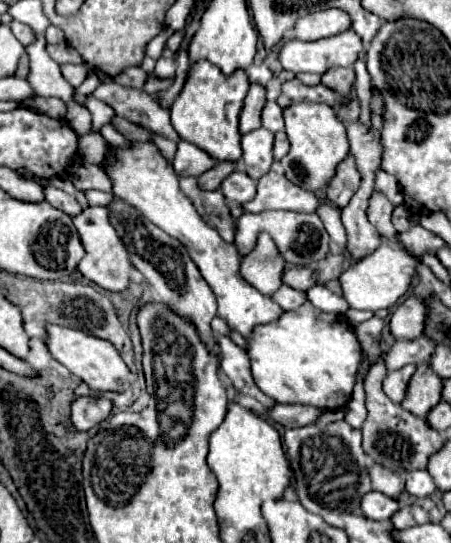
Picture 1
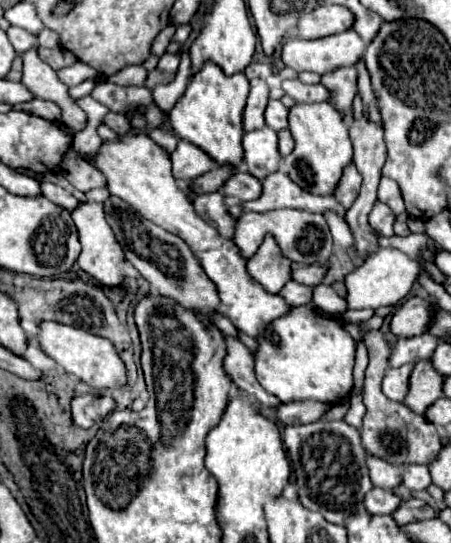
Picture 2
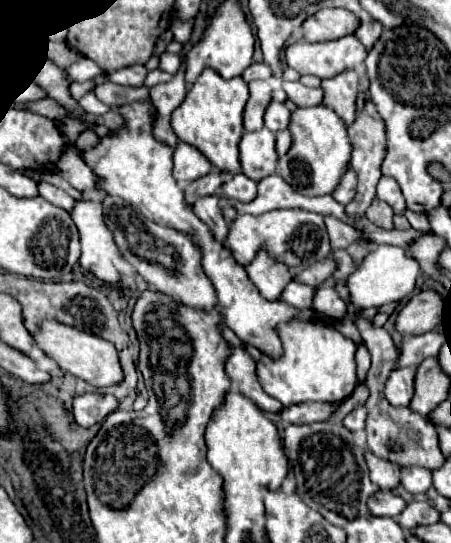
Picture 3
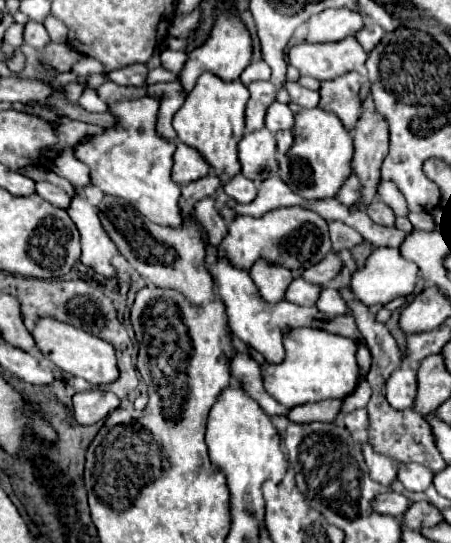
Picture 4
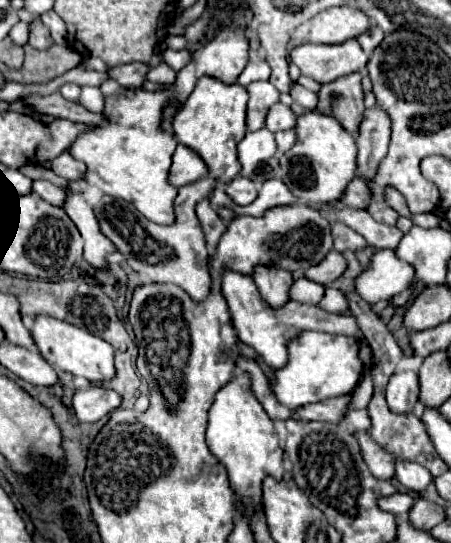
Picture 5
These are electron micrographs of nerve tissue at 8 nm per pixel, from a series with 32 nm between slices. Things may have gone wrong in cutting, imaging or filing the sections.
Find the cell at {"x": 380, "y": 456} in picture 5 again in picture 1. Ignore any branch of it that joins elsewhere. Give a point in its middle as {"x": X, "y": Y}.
{"x": 391, "y": 484}

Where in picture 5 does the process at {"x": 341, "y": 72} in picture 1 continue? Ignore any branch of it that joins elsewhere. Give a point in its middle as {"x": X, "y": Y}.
{"x": 343, "y": 99}

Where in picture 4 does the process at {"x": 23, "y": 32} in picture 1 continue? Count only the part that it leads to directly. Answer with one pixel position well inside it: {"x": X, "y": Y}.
{"x": 36, "y": 35}

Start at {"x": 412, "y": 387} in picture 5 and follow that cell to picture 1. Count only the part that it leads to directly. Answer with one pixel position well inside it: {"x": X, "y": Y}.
{"x": 395, "y": 385}

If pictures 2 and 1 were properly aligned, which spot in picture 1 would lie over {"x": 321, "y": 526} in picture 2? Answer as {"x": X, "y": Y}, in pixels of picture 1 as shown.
{"x": 320, "y": 526}

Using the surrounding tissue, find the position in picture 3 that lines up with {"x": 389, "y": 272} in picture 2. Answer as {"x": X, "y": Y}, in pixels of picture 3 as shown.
{"x": 390, "y": 269}

